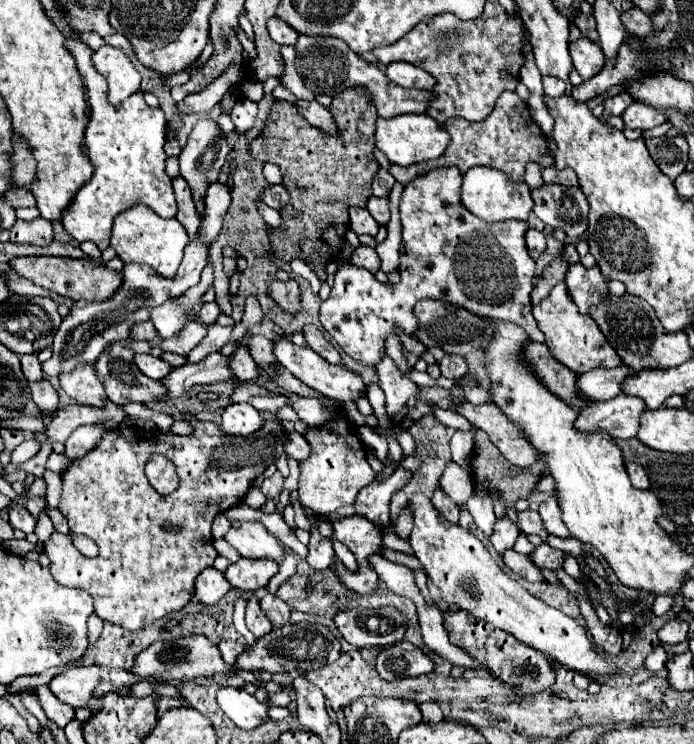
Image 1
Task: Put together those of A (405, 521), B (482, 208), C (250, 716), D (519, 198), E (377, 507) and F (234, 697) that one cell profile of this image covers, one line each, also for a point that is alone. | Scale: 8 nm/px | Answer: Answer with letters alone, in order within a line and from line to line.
A
B D
C F
E

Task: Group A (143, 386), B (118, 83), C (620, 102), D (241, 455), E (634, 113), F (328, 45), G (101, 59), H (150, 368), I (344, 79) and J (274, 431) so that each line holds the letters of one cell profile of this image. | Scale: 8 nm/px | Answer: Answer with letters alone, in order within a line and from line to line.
A
B G
C
D J
E
F I
H

